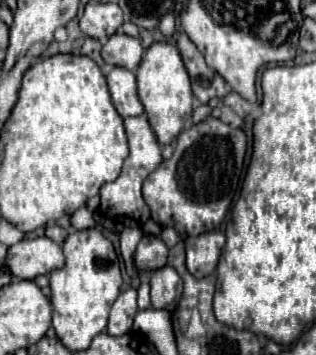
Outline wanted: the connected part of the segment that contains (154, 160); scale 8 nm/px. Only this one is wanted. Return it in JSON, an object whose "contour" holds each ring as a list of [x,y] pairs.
{"contour":[[[146,114],[140,116],[130,116],[124,118],[124,128],[126,128],[126,138],[128,138],[128,148],[130,154],[124,160],[124,166],[120,170],[120,176],[114,182],[108,182],[100,188],[100,212],[104,218],[114,220],[114,222],[122,222],[126,226],[140,226],[150,218],[150,208],[142,198],[142,182],[146,180],[146,176],[156,170],[162,162],[162,154],[160,154],[160,146],[156,142],[156,136],[148,124]]]}

